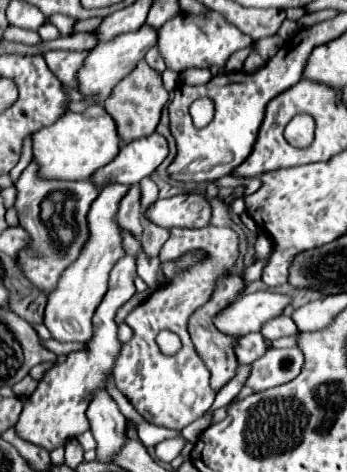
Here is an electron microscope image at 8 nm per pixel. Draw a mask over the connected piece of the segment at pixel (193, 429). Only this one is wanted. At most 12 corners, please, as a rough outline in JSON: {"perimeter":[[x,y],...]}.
{"perimeter":[[206,412],[181,434],[195,444],[198,436],[210,426],[212,413]]}

